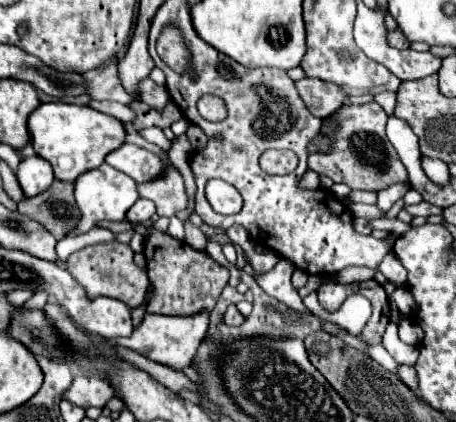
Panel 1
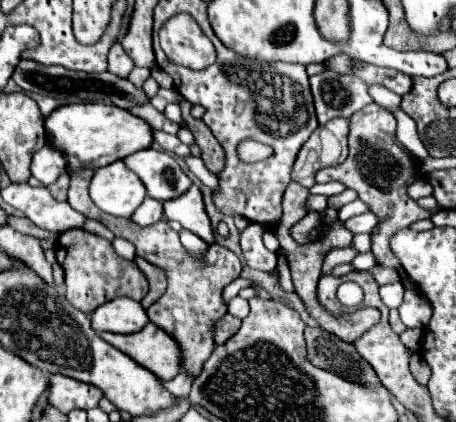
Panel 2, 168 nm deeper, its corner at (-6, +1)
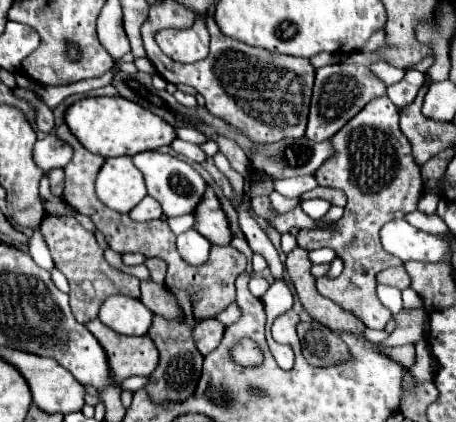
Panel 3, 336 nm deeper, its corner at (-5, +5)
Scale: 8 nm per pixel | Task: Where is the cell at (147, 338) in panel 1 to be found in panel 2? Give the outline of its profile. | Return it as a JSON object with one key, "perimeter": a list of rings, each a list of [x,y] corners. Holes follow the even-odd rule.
{"perimeter":[[[148,323],[148,327],[138,333],[102,333],[100,337],[106,343],[112,343],[112,347],[124,351],[124,355],[132,357],[142,367],[148,367],[148,371],[162,381],[168,381],[180,373],[180,347],[154,323]]]}

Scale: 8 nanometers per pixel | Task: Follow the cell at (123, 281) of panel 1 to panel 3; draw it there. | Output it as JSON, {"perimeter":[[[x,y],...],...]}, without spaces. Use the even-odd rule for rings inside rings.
{"perimeter":[[[47,215],[41,221],[41,231],[45,235],[47,247],[51,251],[51,257],[55,261],[55,267],[67,277],[69,281],[69,297],[71,297],[71,311],[79,323],[87,323],[91,319],[97,319],[99,305],[113,293],[123,293],[129,297],[139,297],[139,279],[133,275],[127,275],[119,269],[113,269],[105,257],[103,249],[97,245],[97,239],[91,231],[85,231],[75,217],[59,217],[59,215]]]}

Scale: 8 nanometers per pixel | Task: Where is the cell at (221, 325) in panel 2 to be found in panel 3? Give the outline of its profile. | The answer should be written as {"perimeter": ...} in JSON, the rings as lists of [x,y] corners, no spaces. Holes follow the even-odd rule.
{"perimeter":[[[205,319],[203,323],[199,323],[199,327],[195,327],[195,343],[199,351],[203,355],[209,355],[221,343],[223,333],[225,333],[225,325],[217,319]]]}

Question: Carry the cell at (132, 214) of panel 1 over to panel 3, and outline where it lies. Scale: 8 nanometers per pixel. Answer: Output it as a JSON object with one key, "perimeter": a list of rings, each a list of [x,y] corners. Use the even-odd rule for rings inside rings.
{"perimeter":[[[147,195],[137,207],[133,207],[133,209],[129,211],[129,217],[131,217],[133,221],[139,221],[139,223],[143,223],[143,221],[153,221],[153,219],[161,219],[161,217],[163,217],[163,209],[161,209],[159,201],[155,201],[153,197]]]}

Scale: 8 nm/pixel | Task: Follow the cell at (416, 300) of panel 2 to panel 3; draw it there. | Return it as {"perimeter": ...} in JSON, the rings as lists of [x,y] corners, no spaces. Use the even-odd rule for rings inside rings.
{"perimeter":[[[411,287],[403,289],[403,309],[405,311],[417,311],[417,309],[425,309],[425,303],[421,299],[421,295],[417,291],[413,291]]]}

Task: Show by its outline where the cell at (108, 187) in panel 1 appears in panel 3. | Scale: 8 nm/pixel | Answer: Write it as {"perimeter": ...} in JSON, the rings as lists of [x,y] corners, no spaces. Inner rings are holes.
{"perimeter":[[[113,157],[113,159],[107,159],[103,163],[99,175],[97,175],[95,193],[97,193],[97,197],[99,197],[101,203],[105,203],[109,209],[115,209],[119,213],[129,213],[147,195],[141,171],[137,171],[137,167],[133,165],[131,157]]]}

